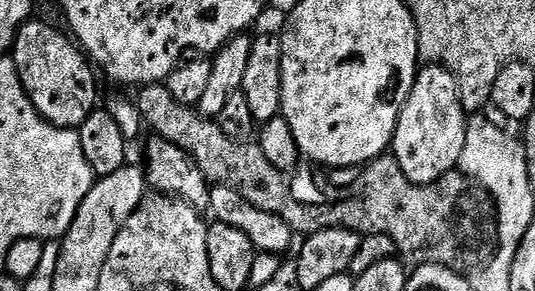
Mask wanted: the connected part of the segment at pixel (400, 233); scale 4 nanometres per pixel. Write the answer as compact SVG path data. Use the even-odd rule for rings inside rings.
M164 83L146 84L138 92L141 93L135 97L135 103L144 123L149 128L153 127L154 133L160 134L164 140L171 141L182 152L191 154L191 158L199 166L199 170L203 170L210 185L222 184L243 194L243 198L247 198L251 206L259 206L259 210L267 210L283 218L283 222L293 227L294 233L308 234L328 228L346 228L352 232L360 232L362 236L385 232L387 238L395 242L402 261L413 266L438 264L450 268L453 272L456 268L469 268L469 264L481 264L481 260L485 260L485 256L493 252L493 217L489 201L482 195L485 188L476 180L467 179L460 170L443 174L433 184L413 184L407 178L407 174L403 174L397 159L391 154L386 154L372 161L362 171L366 172L354 184L349 184L346 188L336 188L335 185L328 184L323 177L316 176L313 172L305 172L302 176L294 175L292 177L294 180L289 181L290 177L286 173L271 166L271 162L267 162L267 154L263 154L260 143L227 138L227 134L223 134L223 130L217 125L216 119L202 116L196 107L180 104L167 91ZM464 196L465 228L453 229L453 223L457 220L457 207L460 206Z

